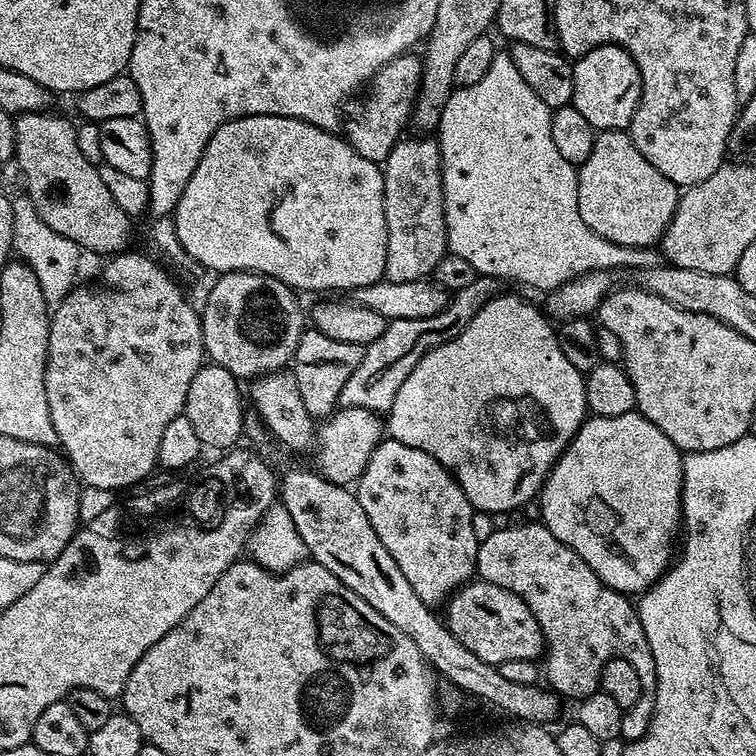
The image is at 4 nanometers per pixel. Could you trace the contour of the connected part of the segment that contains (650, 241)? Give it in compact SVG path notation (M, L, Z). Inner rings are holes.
M604 130L594 142L594 150L590 150L590 158L578 166L578 214L582 214L582 222L594 230L594 234L602 234L610 242L623 248L651 248L663 236L670 218L674 214L676 204L680 201L680 192L676 185L670 183L642 154L638 154L638 146L634 146L632 137L624 130Z

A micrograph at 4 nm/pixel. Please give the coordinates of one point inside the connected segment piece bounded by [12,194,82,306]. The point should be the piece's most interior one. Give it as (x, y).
(54, 259)

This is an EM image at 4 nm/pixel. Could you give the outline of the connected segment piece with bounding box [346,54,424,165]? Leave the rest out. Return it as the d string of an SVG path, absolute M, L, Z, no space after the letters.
M416 54L395 56L386 62L372 76L367 85L368 97L356 108L352 121L348 124L346 139L351 148L358 150L362 158L370 158L370 162L383 165L390 150L405 135L405 128L412 118L412 110L416 107L416 98L420 95L420 79L424 69L423 59Z

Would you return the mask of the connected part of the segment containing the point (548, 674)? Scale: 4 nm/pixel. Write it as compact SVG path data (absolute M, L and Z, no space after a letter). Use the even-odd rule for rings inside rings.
M535 522L536 524L512 524L509 528L496 528L488 537L480 540L480 549L476 555L476 576L479 579L490 582L494 586L502 586L506 590L510 590L514 594L518 594L518 598L522 598L522 602L526 602L526 606L530 606L530 614L534 614L534 618L538 622L538 626L544 635L544 654L542 657L542 676L546 681L547 687L551 688L557 696L567 697L568 692L568 668L576 668L580 663L593 664L599 666L605 664L608 660L614 658L626 658L626 662L630 662L630 666L634 666L634 670L638 670L638 678L642 678L642 698L638 698L638 702L634 702L634 706L630 706L624 710L624 731L622 733L625 741L631 742L642 738L646 734L646 730L650 730L650 718L654 718L654 702L656 701L656 667L654 666L654 654L650 654L650 642L646 642L646 630L642 630L642 622L640 621L640 613L637 605L632 604L627 595L623 592L615 591L613 588L606 586L594 574L594 570L583 562L576 551L572 547L566 546L562 542L558 542L558 538L554 538L554 534L550 534L550 530L544 523ZM568 644L576 644L572 648L572 653L568 656Z

